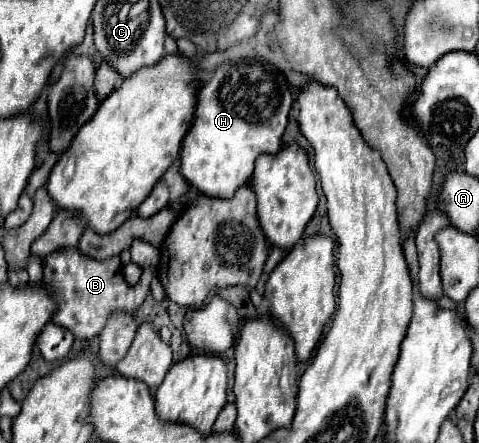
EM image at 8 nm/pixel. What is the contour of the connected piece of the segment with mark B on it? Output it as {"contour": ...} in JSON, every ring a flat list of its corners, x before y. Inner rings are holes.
{"contour":[[60,249,44,259,44,281,50,295,56,301,56,313,52,321,74,333,76,339,90,341,100,335,106,321,116,311,134,313,146,299,148,287,140,285,134,289,126,283,122,273,120,257,110,257,106,261,96,261,82,255,78,249]]}

